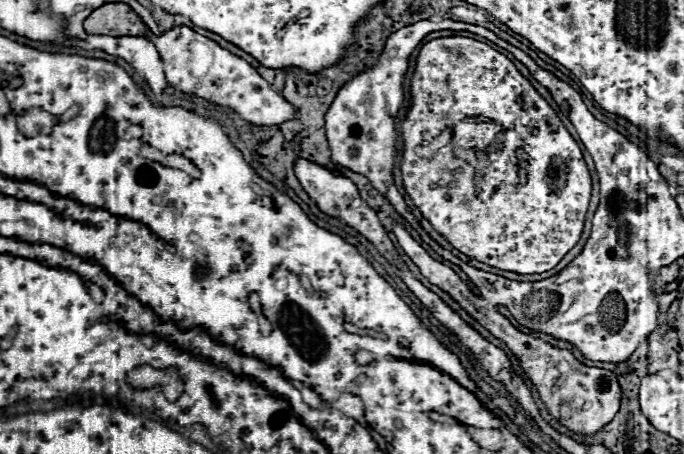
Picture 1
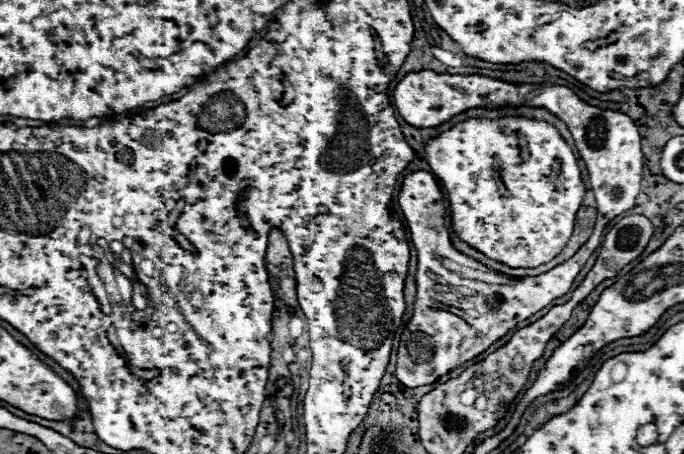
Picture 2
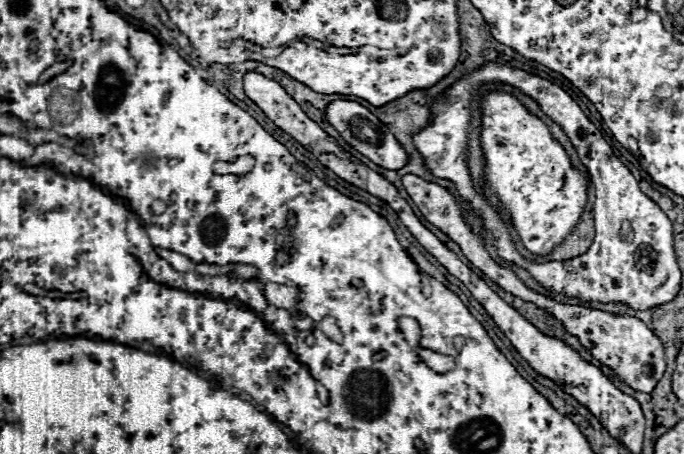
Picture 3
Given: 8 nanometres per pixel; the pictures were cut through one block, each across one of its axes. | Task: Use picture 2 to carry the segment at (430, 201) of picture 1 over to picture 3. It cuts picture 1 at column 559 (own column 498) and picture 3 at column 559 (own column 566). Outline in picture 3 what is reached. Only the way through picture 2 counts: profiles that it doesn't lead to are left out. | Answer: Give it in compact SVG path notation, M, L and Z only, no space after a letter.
M490 92L482 100L480 128L480 142L486 152L486 188L498 196L530 252L542 256L552 252L578 224L586 204L586 180L572 168L548 126L510 94Z

